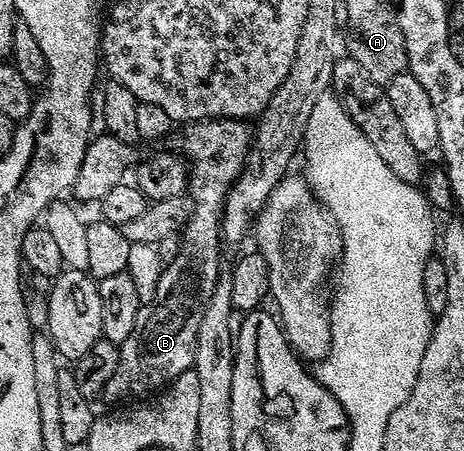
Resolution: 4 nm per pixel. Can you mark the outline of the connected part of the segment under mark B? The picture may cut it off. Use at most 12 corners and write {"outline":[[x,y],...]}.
{"outline":[[187,123],[189,219],[103,400],[193,368],[218,243],[252,127]]}

